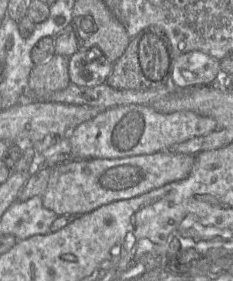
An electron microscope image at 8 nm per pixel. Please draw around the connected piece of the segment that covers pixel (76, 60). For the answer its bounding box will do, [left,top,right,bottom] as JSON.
[69,49,114,87]

